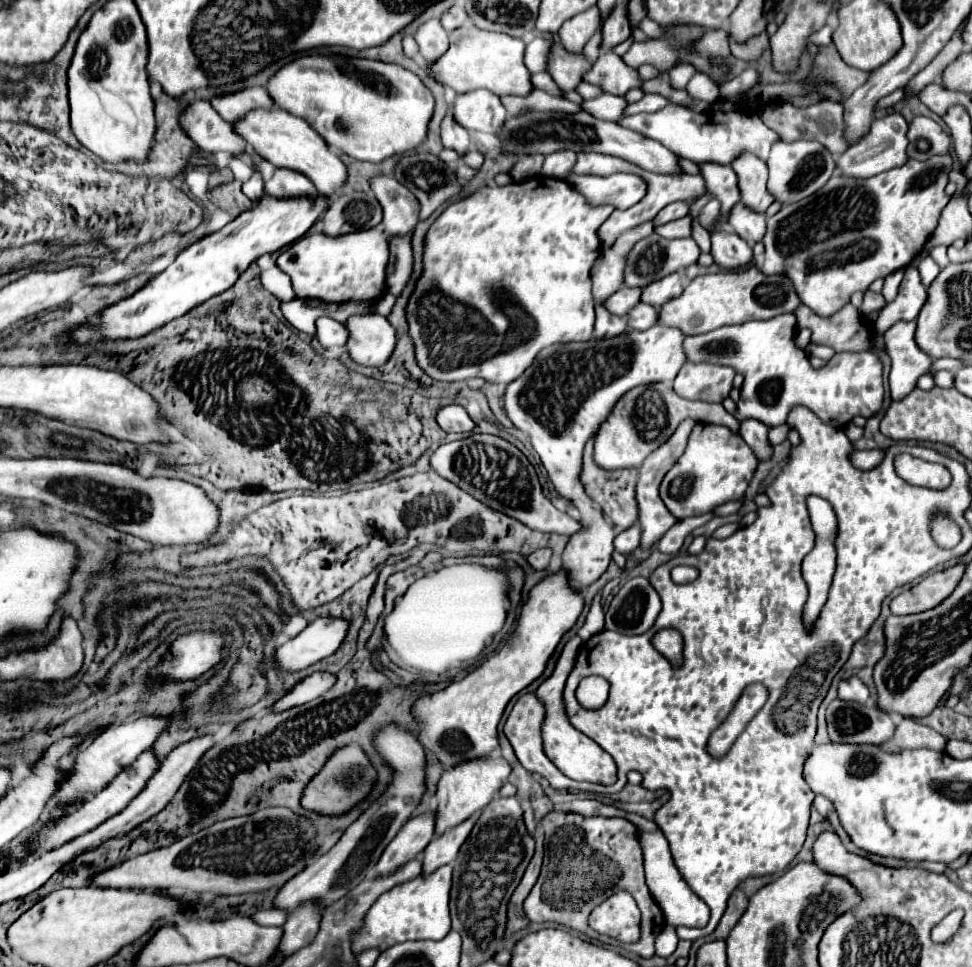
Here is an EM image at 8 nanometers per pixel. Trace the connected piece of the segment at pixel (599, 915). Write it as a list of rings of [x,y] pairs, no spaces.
[[[618,890],[618,894],[612,894],[610,898],[606,898],[606,902],[592,910],[588,924],[598,934],[606,934],[618,942],[636,942],[640,936],[640,910],[628,890]]]

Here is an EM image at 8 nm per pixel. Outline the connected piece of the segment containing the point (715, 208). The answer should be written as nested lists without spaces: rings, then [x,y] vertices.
[[[710,200],[710,202],[702,208],[702,214],[700,214],[698,218],[702,218],[702,224],[704,224],[704,226],[710,226],[710,224],[718,218],[718,212],[720,212],[720,202]]]

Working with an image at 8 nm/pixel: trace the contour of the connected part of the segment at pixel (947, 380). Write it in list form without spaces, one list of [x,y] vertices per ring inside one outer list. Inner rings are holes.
[[[938,370],[938,372],[934,372],[934,382],[940,388],[952,388],[954,386],[954,374],[948,370]]]

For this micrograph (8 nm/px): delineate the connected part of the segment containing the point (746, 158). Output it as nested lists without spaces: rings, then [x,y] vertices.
[[[742,154],[732,164],[734,172],[740,178],[740,194],[744,206],[750,206],[752,210],[766,212],[766,208],[774,202],[774,196],[766,188],[768,180],[768,166],[760,158],[754,158],[752,154]]]

